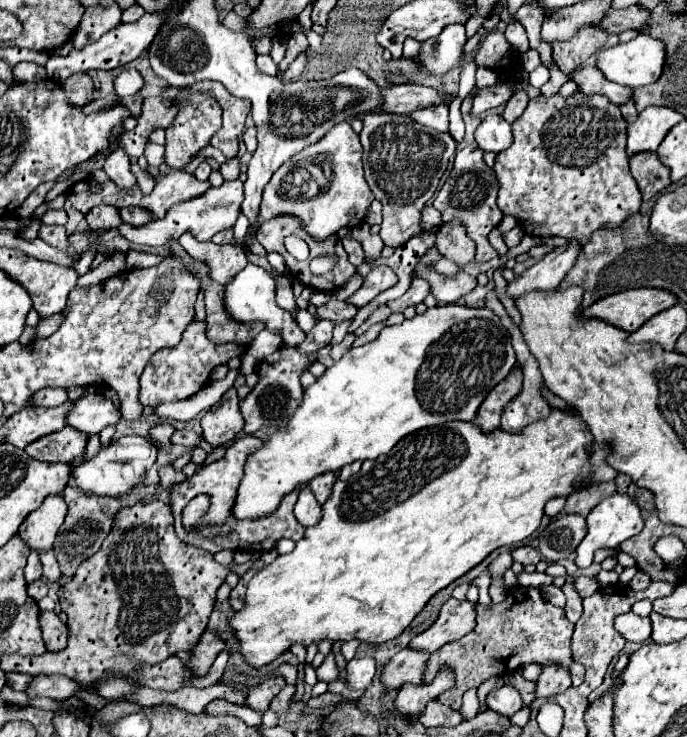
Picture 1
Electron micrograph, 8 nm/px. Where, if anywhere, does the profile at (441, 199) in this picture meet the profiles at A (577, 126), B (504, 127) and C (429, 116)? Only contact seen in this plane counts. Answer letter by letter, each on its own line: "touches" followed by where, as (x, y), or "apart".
A: touches (497, 192)
B: touches (479, 147)
C: apart

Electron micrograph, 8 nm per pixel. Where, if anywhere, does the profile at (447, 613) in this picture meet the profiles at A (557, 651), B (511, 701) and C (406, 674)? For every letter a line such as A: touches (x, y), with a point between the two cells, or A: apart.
A: touches (463, 635)
B: apart
C: touches (418, 650)

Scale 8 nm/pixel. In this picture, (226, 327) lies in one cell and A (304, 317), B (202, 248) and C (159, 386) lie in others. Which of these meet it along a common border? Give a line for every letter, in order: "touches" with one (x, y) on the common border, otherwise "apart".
A: apart
B: touches (200, 261)
C: touches (220, 343)

